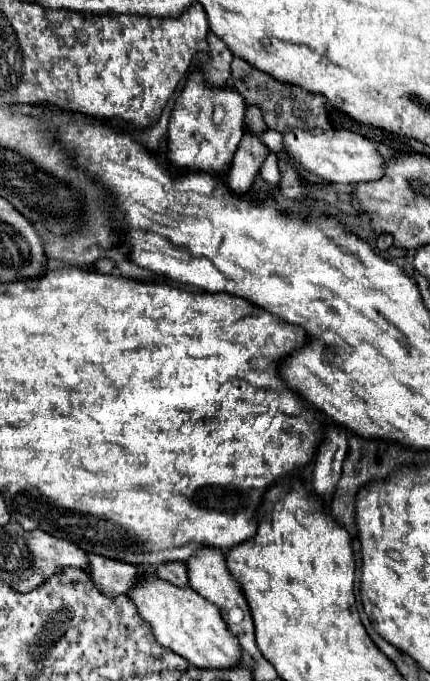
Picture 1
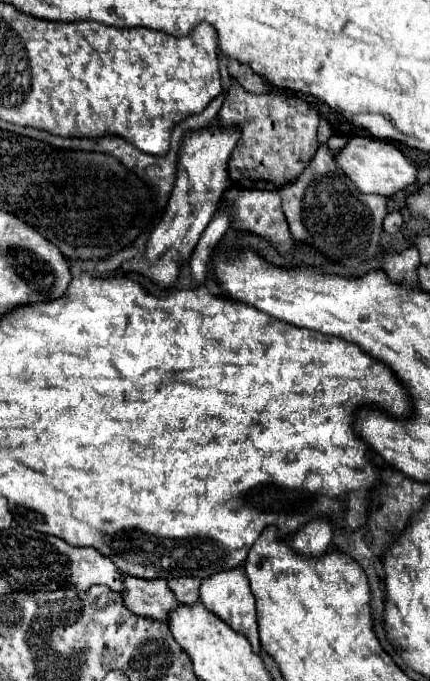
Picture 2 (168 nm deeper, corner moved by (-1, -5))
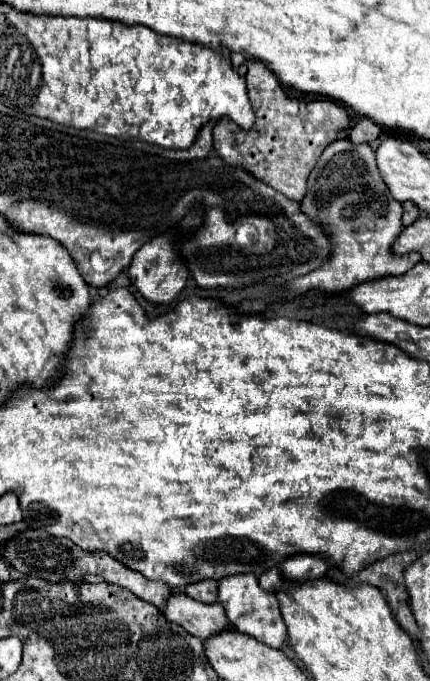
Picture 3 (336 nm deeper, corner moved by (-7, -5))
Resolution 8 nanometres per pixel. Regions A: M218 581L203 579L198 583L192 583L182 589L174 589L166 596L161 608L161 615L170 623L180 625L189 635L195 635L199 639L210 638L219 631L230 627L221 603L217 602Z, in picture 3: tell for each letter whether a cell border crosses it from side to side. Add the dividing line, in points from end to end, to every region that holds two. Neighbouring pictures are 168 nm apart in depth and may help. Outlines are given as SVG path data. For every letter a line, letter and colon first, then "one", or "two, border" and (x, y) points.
A: two, border (181, 590), (195, 600), (216, 602)

